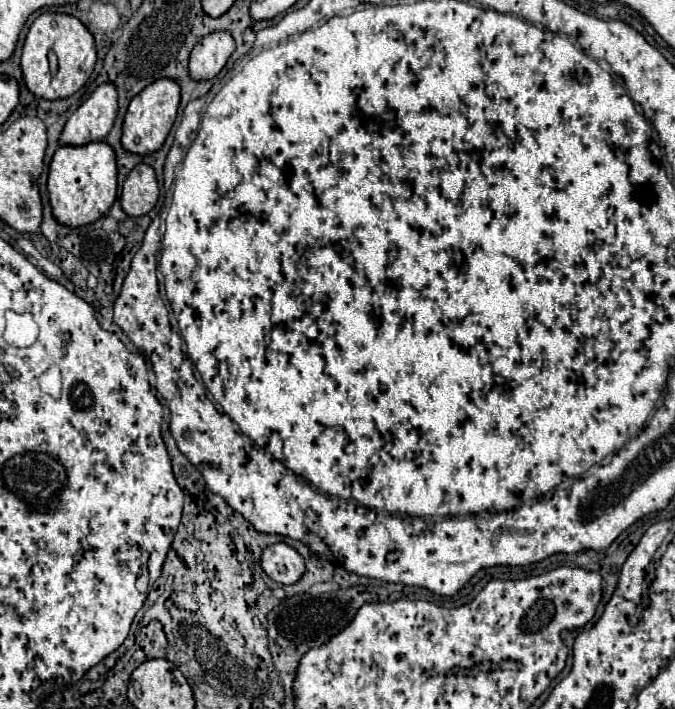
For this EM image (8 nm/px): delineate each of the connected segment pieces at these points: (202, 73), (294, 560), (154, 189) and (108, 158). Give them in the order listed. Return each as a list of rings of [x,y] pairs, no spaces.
[[[215,31],[205,35],[189,59],[189,73],[193,79],[213,79],[227,63],[231,53],[235,51],[235,41],[229,31]]]
[[[287,543],[269,545],[263,551],[261,567],[269,579],[273,579],[275,583],[281,583],[281,585],[293,585],[305,573],[303,557],[297,553],[297,549],[293,549]]]
[[[139,163],[127,175],[121,193],[121,207],[129,217],[145,215],[153,209],[159,199],[159,185],[155,179],[155,171],[147,163]]]
[[[91,141],[79,147],[59,147],[49,167],[47,189],[53,215],[59,223],[67,227],[79,227],[97,221],[117,199],[117,161],[113,147],[105,141]]]

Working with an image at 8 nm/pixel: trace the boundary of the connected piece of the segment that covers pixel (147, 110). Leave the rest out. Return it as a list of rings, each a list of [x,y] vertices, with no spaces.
[[[157,79],[151,85],[147,85],[139,95],[133,97],[129,103],[125,123],[123,123],[123,147],[127,151],[133,151],[137,155],[149,155],[157,149],[161,149],[165,137],[169,135],[175,117],[177,117],[177,107],[181,101],[181,87],[173,79]]]

